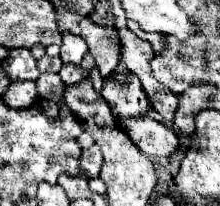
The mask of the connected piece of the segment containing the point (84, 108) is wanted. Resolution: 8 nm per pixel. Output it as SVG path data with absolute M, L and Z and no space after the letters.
M88 77L76 85L64 87L62 97L64 97L64 103L68 105L68 109L72 113L76 113L76 117L84 117L84 123L88 123L88 125L96 125L94 119L90 121L88 117L114 117L110 113L110 107L102 99L102 95L98 95L94 91L92 81Z

